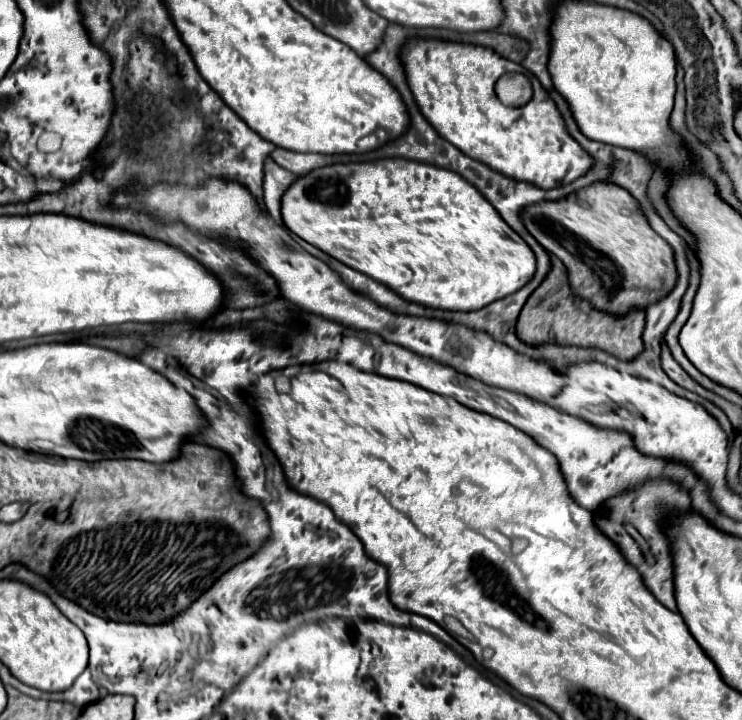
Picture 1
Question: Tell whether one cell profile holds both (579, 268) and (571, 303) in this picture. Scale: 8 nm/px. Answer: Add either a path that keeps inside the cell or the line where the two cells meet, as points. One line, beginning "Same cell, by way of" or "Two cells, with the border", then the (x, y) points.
Two cells, with the border (548, 253), (559, 257), (568, 268), (568, 277), (573, 292), (576, 292), (581, 298), (587, 299), (596, 309), (610, 313)

